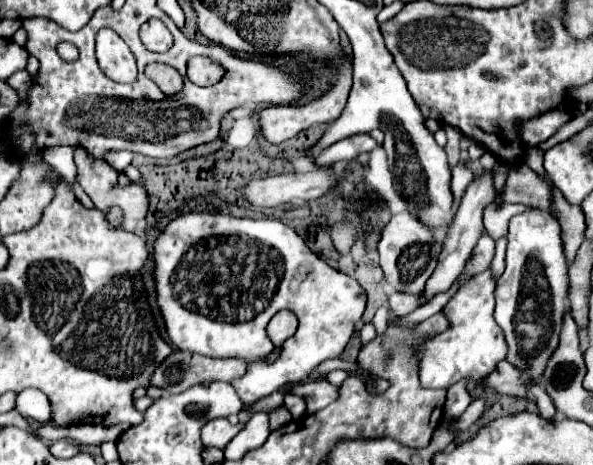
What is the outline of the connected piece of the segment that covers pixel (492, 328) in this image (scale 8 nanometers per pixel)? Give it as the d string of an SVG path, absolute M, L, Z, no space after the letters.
M491 268L467 278L459 290L453 294L453 298L443 306L443 314L451 322L447 332L437 334L421 348L421 360L419 360L419 378L425 388L451 388L455 382L465 380L465 388L475 398L466 411L458 418L453 426L456 432L469 428L485 411L497 404L499 394L495 388L485 384L485 378L497 368L501 360L507 356L505 338L501 334L501 328L497 326L493 318L493 290L495 290L495 278Z

